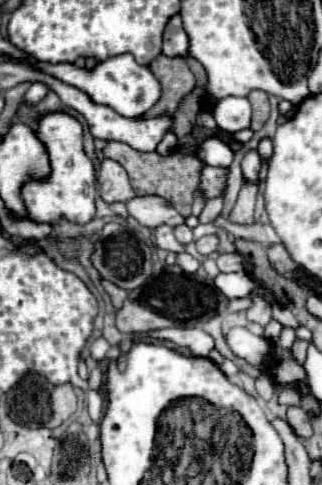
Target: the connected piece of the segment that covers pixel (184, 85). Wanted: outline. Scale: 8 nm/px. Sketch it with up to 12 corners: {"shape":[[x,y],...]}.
{"shape":[[159,55],[149,69],[163,97],[139,119],[173,117],[197,85],[185,57]]}

